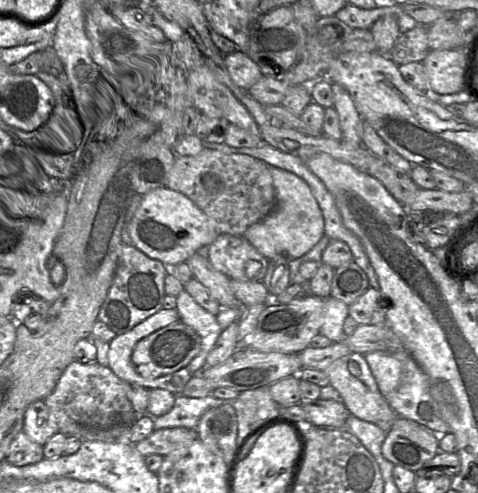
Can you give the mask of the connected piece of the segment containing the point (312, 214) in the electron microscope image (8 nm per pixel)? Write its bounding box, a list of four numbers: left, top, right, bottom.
[244,164,324,260]

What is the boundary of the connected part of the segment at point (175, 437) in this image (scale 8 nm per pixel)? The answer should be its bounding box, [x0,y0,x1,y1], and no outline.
[134,427,198,457]

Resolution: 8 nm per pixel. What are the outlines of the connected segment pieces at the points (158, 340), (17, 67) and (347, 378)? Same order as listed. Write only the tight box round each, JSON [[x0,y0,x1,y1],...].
[[131,321,200,379],[8,46,68,85],[325,353,399,433]]

